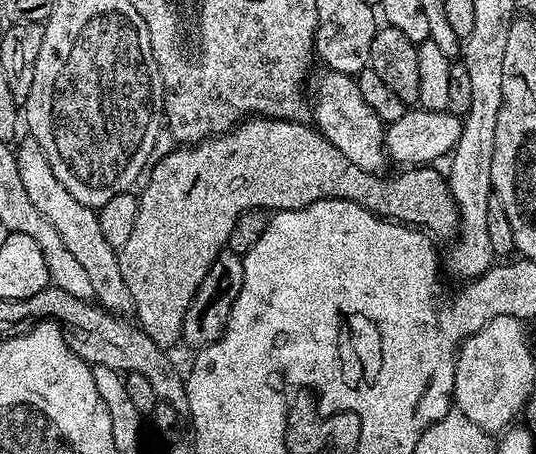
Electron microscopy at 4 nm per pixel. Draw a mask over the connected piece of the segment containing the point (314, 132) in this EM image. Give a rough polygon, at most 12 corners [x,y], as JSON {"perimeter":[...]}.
{"perimeter":[[252,116],[152,162],[117,254],[156,345],[239,215],[338,197],[434,238],[444,172],[368,173],[301,119]]}

